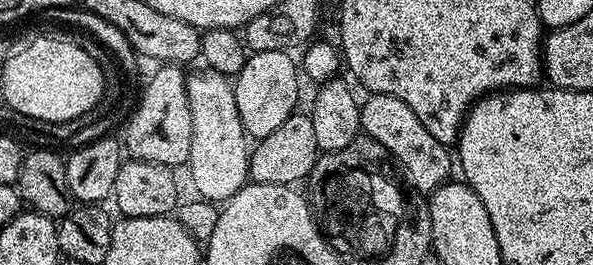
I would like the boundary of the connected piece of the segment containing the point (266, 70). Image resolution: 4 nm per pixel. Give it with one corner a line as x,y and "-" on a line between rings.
286,51
249,54
246,65
234,76
234,101
238,105
238,117
244,126
244,134
253,140
266,137
286,121
296,110
300,99
301,72
298,63

